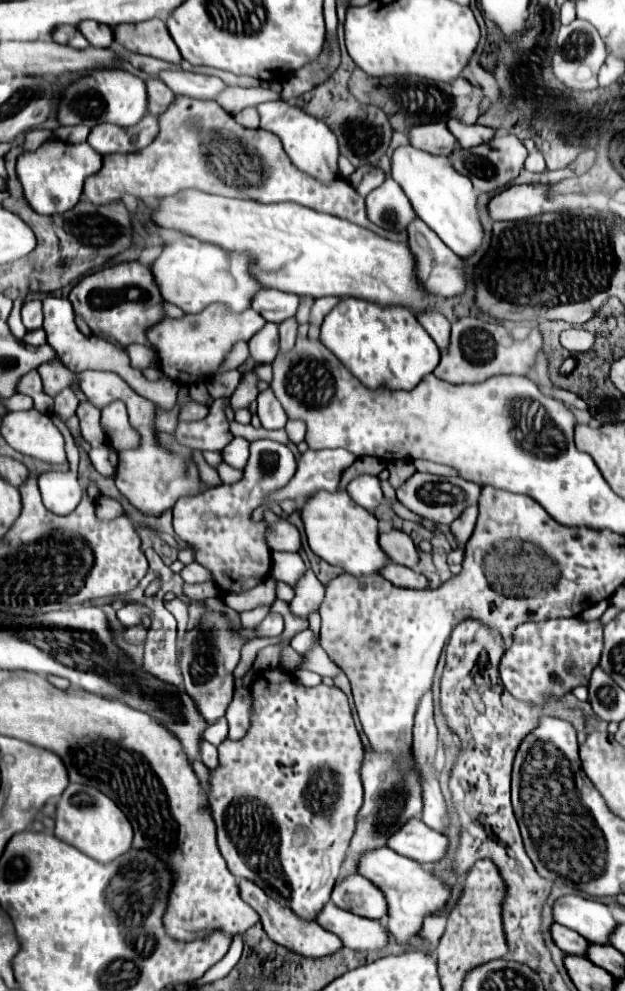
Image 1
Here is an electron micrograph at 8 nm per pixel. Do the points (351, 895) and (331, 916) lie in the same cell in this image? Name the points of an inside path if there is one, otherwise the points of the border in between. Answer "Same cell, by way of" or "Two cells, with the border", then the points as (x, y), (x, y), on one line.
Two cells, with the border (331, 900), (340, 909), (351, 911), (354, 915), (384, 921)

